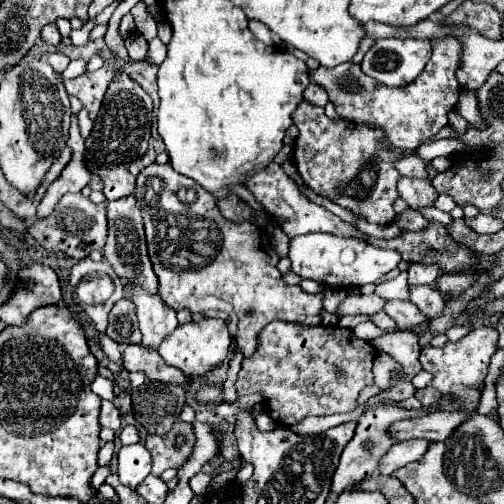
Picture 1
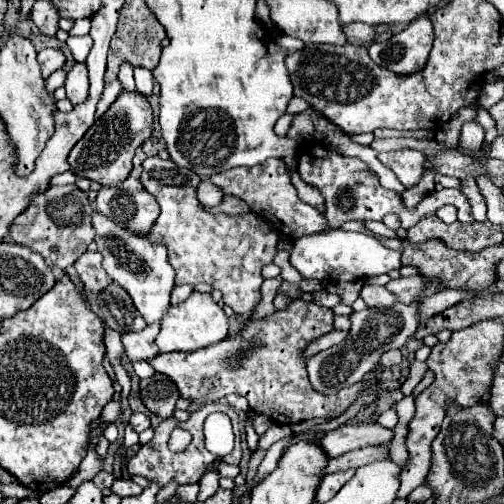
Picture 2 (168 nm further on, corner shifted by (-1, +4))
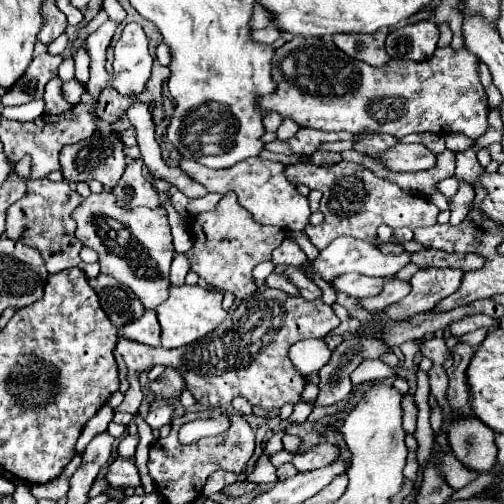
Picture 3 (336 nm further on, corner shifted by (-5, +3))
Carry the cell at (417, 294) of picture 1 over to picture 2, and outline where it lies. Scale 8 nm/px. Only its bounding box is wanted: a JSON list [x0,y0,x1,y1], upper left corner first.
[386,274,426,304]

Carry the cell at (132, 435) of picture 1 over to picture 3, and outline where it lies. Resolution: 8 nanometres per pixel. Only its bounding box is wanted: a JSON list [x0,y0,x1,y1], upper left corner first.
[146,403,174,429]

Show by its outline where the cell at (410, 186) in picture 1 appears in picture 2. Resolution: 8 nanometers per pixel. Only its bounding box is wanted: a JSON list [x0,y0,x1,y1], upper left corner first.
[378,150,426,188]

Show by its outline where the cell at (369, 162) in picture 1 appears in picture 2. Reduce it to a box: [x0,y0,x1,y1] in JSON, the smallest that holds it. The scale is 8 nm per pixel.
[298,140,474,228]

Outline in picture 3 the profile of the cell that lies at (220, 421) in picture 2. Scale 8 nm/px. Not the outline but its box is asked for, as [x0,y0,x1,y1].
[202,471,240,497]

